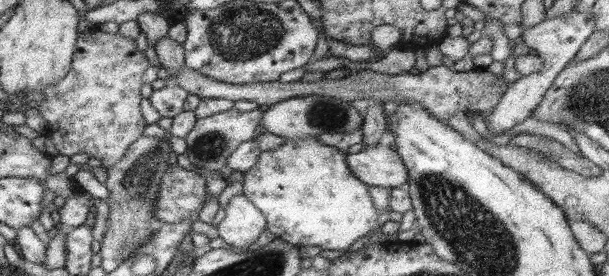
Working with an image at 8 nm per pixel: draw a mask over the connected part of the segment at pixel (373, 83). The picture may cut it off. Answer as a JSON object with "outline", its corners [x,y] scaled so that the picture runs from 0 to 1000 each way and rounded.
{"outline":[[[299,232],[296,246],[289,246],[286,261],[279,261],[282,275],[282,304],[296,312],[299,326],[305,326],[309,341],[328,348],[328,355],[355,355],[355,362],[411,362],[414,377],[424,384],[443,384],[463,362],[476,362],[476,355],[502,355],[502,348],[542,348],[552,362],[565,362],[571,377],[578,377],[588,355],[604,355],[604,362],[644,362],[650,377],[683,377],[690,391],[696,391],[706,420],[719,428],[719,435],[732,435],[742,406],[762,406],[762,413],[775,413],[775,406],[788,406],[795,413],[798,399],[811,391],[821,362],[821,348],[828,341],[828,326],[834,312],[828,312],[824,275],[811,275],[798,254],[778,246],[772,261],[742,261],[742,246],[716,239],[716,246],[703,246],[700,261],[690,268],[624,268],[614,254],[591,254],[585,268],[571,268],[565,283],[555,290],[525,290],[525,297],[420,297],[420,304],[371,304],[371,297],[358,297],[345,275],[335,275],[315,246],[309,246],[305,232]]]}

